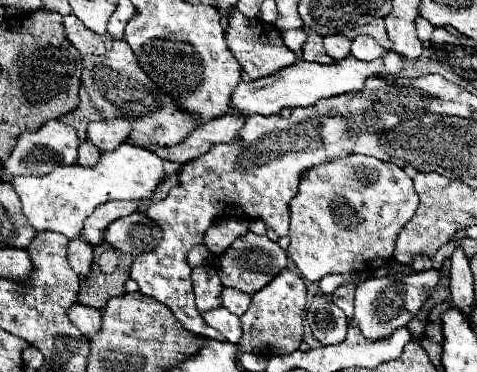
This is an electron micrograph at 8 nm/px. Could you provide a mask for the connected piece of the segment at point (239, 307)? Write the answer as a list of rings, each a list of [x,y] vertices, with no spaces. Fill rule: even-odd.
[[[226,287],[226,289],[222,291],[222,301],[224,301],[224,307],[226,307],[230,313],[234,313],[234,315],[240,317],[240,315],[244,315],[244,311],[248,309],[250,295]]]

